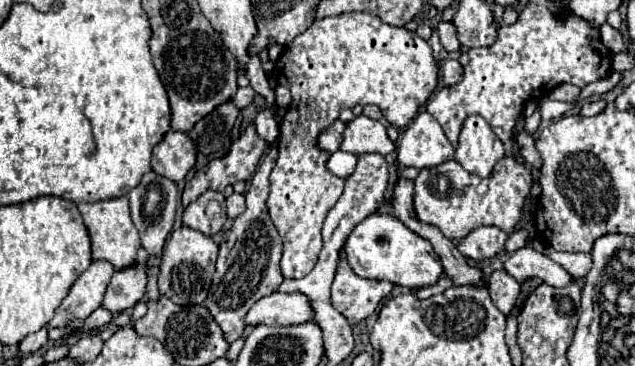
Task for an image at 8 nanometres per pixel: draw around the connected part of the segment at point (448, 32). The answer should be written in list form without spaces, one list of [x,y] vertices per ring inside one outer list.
[[[439,22],[437,24],[437,34],[439,34],[439,38],[441,38],[441,44],[443,44],[443,48],[447,50],[447,52],[457,52],[459,48],[461,48],[461,44],[459,44],[459,40],[457,40],[457,28],[455,28],[455,24],[453,22]]]

